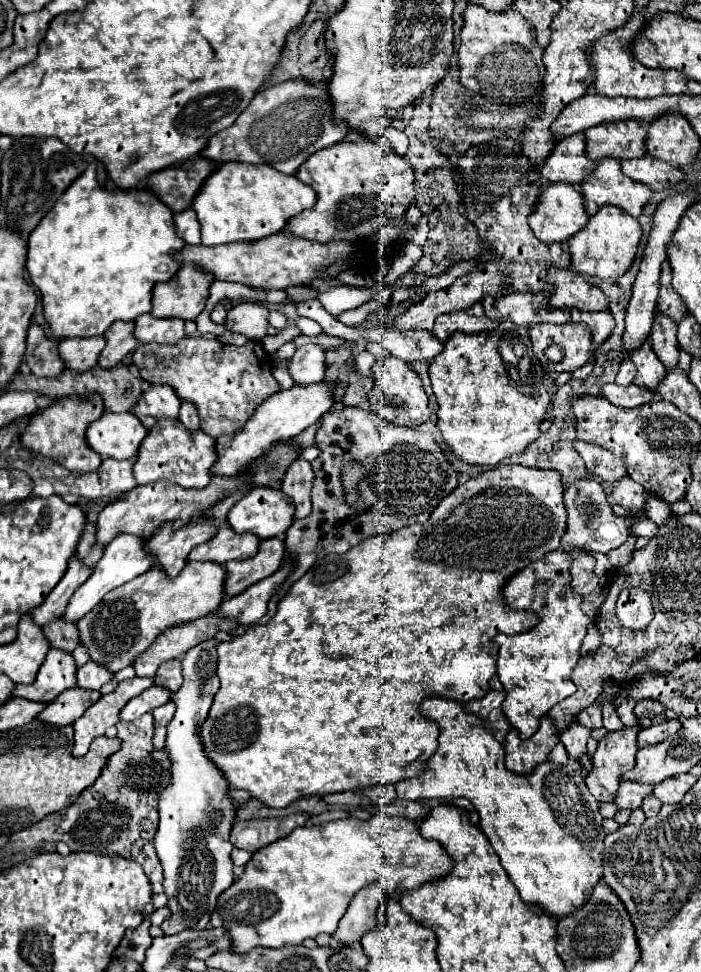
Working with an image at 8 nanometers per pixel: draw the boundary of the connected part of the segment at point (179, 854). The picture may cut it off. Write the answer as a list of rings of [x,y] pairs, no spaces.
[[[207,639],[185,653],[183,685],[173,695],[177,705],[175,717],[167,725],[165,749],[171,755],[171,783],[159,797],[159,829],[155,835],[155,849],[165,873],[165,893],[169,895],[171,917],[161,923],[165,935],[179,933],[187,927],[207,927],[209,915],[215,909],[217,897],[235,881],[233,861],[229,857],[233,845],[229,831],[235,821],[235,805],[227,797],[227,781],[219,769],[203,755],[197,727],[205,721],[213,703],[213,695],[219,689],[217,679],[217,647],[219,639]]]

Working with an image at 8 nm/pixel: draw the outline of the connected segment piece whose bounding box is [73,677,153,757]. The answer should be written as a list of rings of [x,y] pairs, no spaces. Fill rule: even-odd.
[[[135,677],[129,681],[123,681],[117,685],[117,689],[109,695],[103,695],[97,703],[93,703],[83,717],[79,717],[73,725],[75,729],[75,745],[73,745],[73,755],[81,757],[87,753],[91,741],[95,737],[105,735],[105,731],[113,725],[119,723],[119,711],[121,707],[137,697],[139,693],[143,693],[147,687],[153,685],[153,679],[149,677]]]

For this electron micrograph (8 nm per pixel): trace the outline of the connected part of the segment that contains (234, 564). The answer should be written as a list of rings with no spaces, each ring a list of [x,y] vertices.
[[[265,539],[259,545],[259,553],[245,561],[231,561],[225,565],[227,577],[225,577],[225,597],[235,597],[243,593],[253,583],[259,583],[261,579],[273,575],[285,557],[283,539]]]

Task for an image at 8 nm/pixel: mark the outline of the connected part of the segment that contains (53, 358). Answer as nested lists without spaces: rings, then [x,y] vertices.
[[[31,325],[27,333],[27,353],[25,363],[37,377],[57,377],[65,365],[59,359],[57,343],[51,341],[39,325]]]

